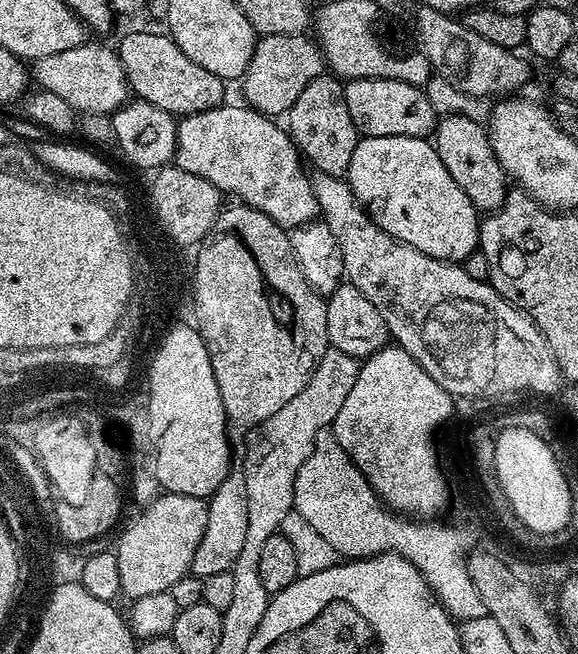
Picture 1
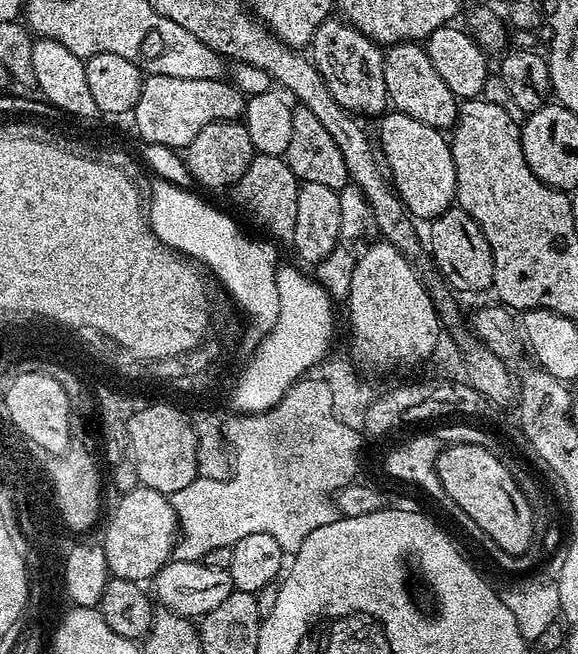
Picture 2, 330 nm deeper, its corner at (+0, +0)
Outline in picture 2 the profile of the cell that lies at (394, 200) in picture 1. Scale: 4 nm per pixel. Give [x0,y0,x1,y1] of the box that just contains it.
[378,110,456,222]

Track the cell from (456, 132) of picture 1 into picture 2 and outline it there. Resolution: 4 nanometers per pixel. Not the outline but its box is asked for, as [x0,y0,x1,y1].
[384,43,458,130]

